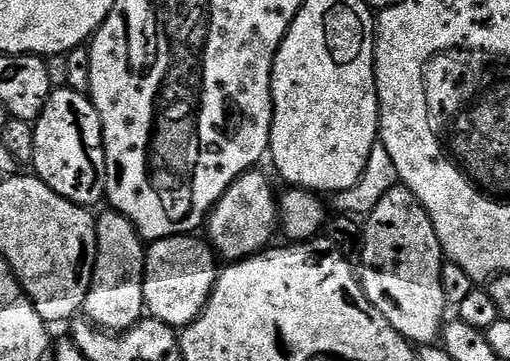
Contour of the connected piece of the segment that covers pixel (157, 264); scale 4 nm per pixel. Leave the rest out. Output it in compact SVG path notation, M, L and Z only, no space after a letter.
M178 235L172 238L155 239L146 252L145 268L143 270L142 291L144 292L145 309L157 322L162 322L175 328L185 328L195 321L206 306L215 280L220 273L217 257L209 243L197 239L195 235Z

